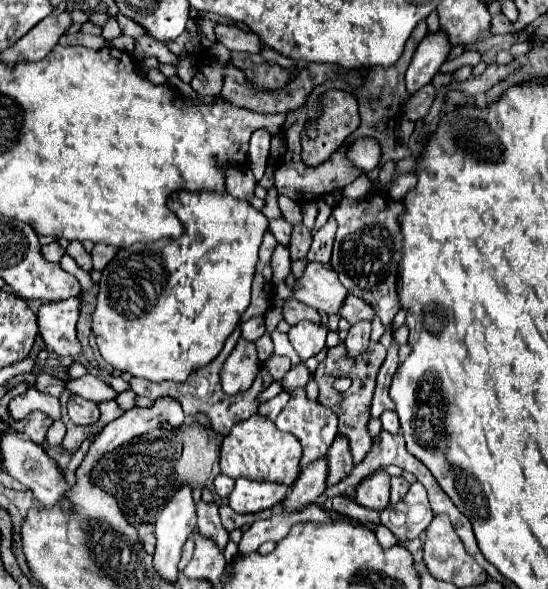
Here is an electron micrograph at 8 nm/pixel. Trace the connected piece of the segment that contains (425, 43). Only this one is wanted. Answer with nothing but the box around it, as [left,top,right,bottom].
[406,29,452,93]

